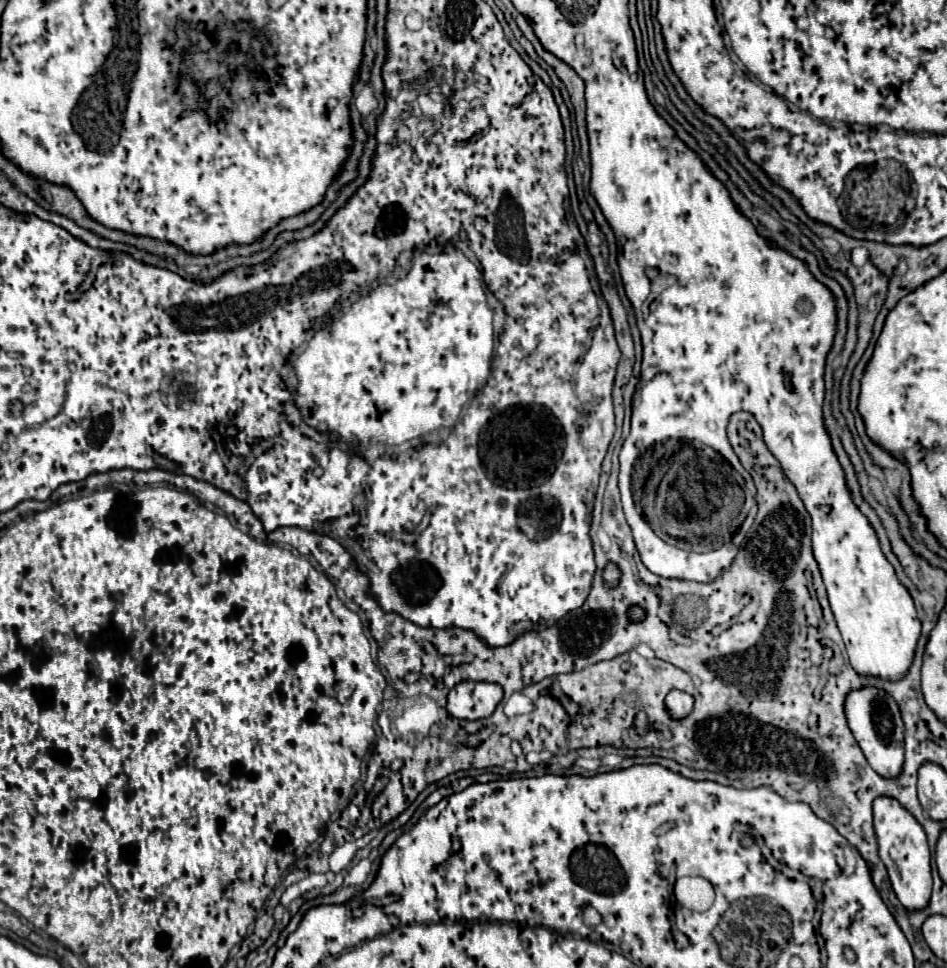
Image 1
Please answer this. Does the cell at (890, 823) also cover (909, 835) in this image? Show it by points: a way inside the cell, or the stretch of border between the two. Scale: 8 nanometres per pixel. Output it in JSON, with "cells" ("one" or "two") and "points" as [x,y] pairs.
{"cells":"one","points":[[905,827]]}

